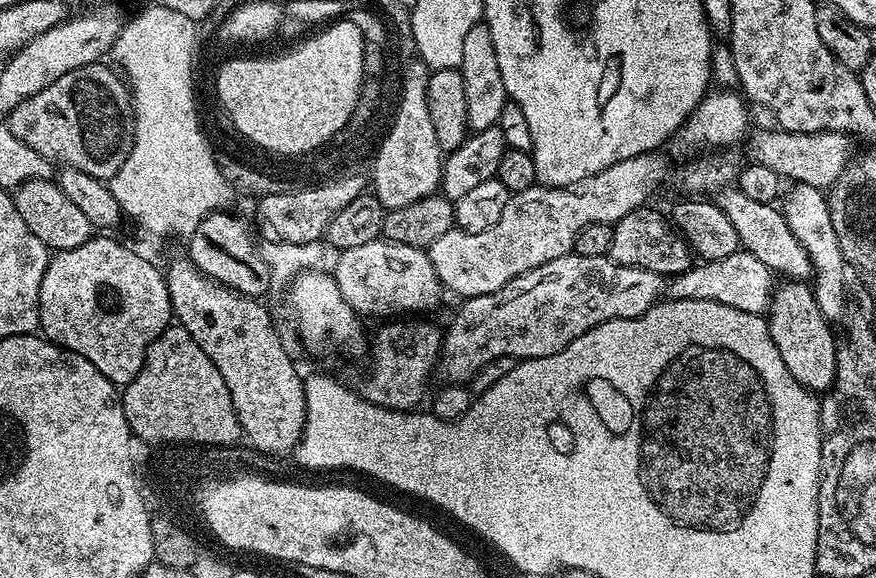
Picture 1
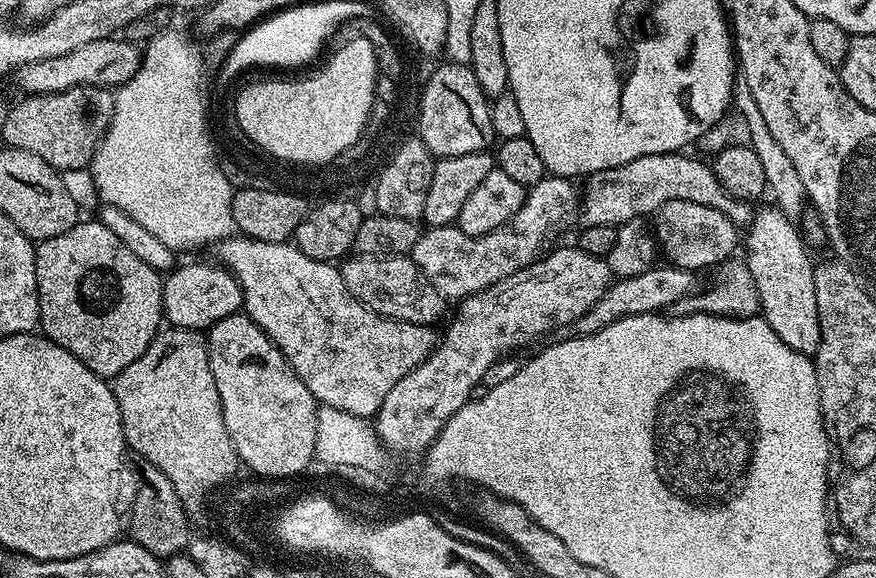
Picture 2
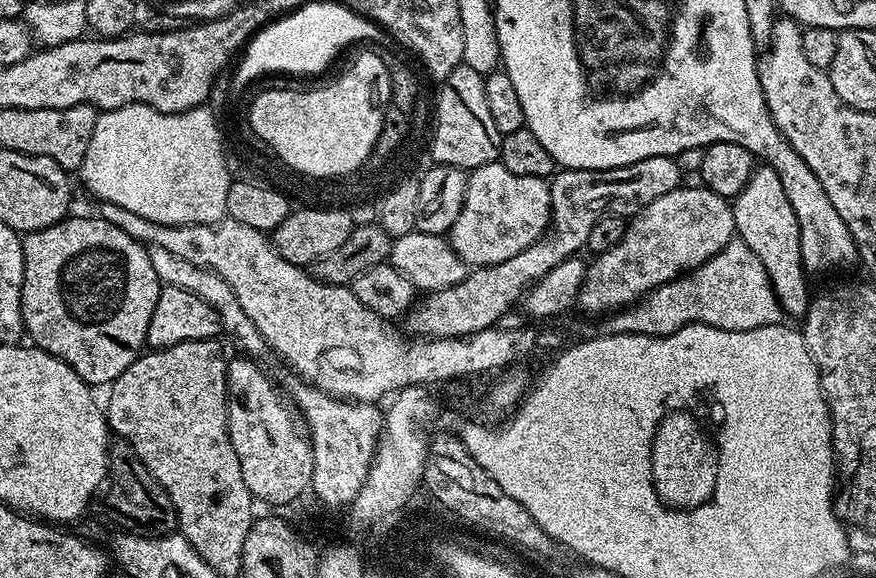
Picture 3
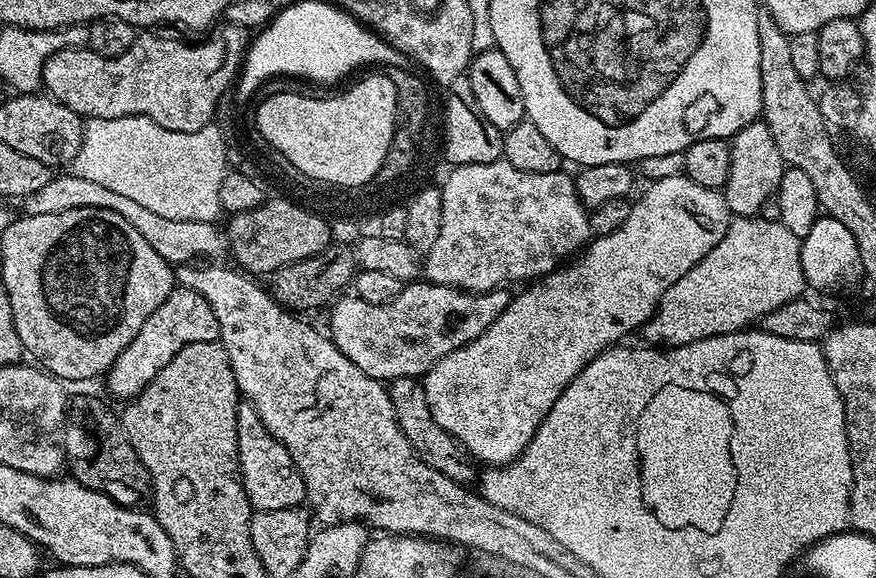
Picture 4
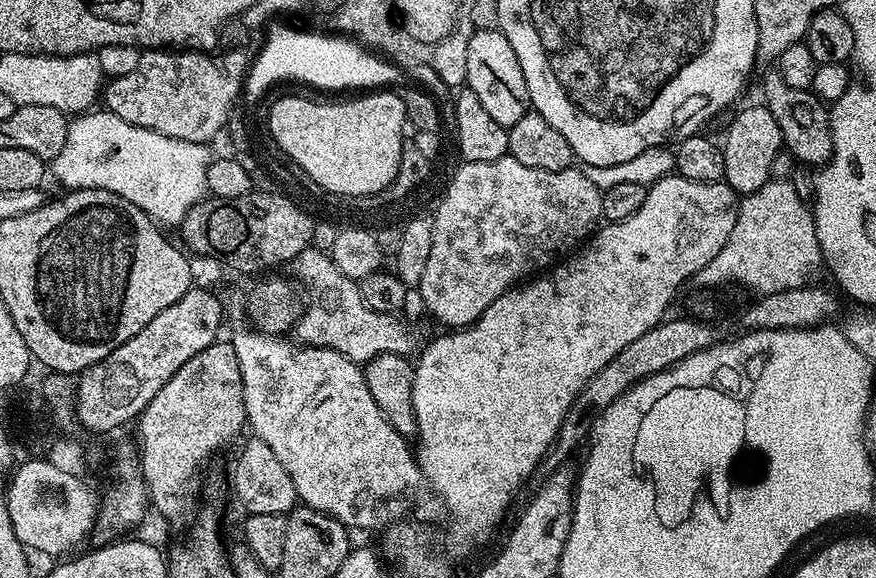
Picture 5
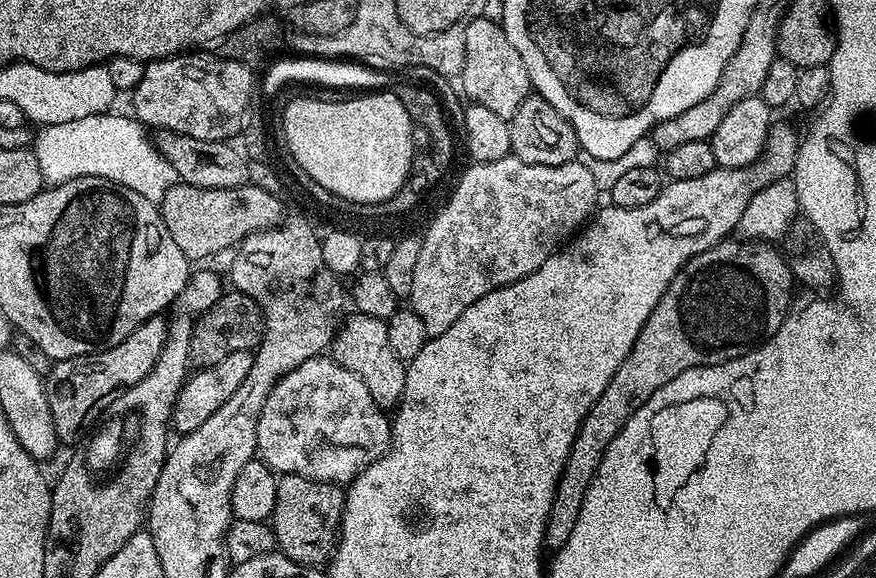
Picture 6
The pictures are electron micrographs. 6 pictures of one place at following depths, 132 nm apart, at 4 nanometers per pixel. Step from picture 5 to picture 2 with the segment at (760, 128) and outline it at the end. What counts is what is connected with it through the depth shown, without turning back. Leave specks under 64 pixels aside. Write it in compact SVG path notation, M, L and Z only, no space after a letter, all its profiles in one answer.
M767 206L755 213L752 223L747 225L748 258L746 265L753 275L757 287L760 309L764 321L790 346L805 354L815 353L820 345L818 326L818 302L814 299L814 260L808 257L810 251L801 229L794 225L793 217L787 216L781 208Z

